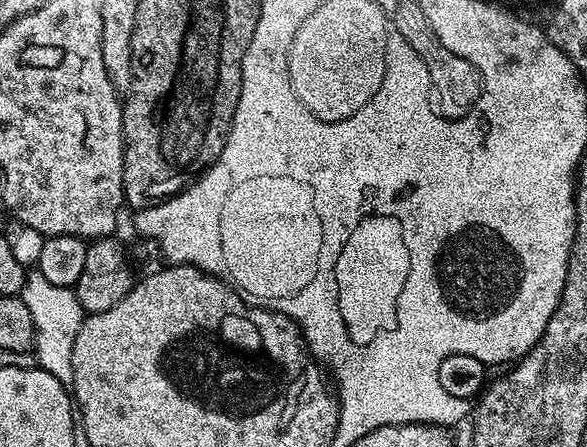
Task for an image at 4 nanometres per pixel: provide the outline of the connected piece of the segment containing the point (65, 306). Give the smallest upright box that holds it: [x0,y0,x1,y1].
[20,272,84,388]

